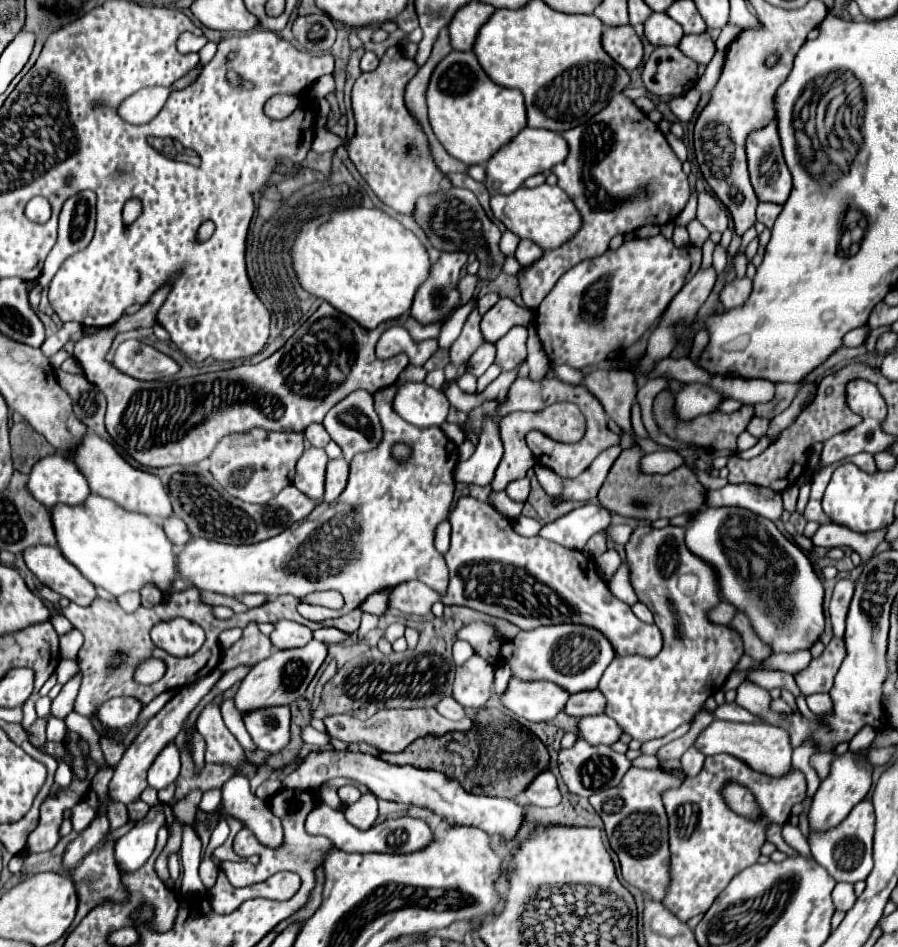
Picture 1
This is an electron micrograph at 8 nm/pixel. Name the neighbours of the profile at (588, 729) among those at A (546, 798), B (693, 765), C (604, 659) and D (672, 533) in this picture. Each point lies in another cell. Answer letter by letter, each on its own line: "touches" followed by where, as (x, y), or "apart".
A: apart
B: apart
C: apart
D: touches (614, 720)

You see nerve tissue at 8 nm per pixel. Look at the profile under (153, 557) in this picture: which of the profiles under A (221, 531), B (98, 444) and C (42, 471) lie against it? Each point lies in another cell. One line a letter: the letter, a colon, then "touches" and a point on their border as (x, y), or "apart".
A: apart
B: touches (125, 508)
C: touches (71, 504)

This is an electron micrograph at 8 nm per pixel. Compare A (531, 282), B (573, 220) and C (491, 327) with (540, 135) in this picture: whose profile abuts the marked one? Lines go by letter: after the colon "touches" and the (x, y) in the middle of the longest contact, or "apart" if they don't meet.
A: touches (567, 152)
B: touches (507, 194)
C: apart

